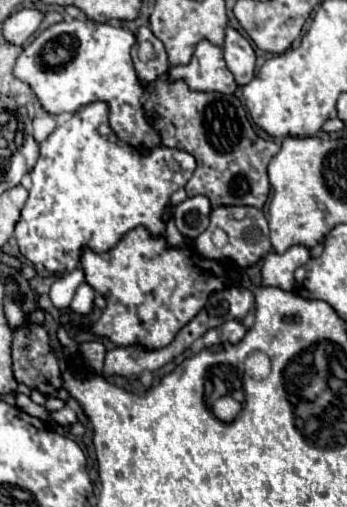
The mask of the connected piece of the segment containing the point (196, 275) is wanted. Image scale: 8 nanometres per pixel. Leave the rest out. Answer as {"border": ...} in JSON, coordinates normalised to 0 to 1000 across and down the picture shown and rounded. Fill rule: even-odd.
{"border":[[[389,450],[366,458],[343,481],[303,497],[280,501],[262,493],[245,493],[233,505],[233,529],[245,536],[251,560],[285,576],[297,588],[308,588],[308,623],[291,623],[280,635],[268,635],[256,647],[239,647],[228,639],[222,647],[256,651],[274,663],[314,667],[331,682],[412,682],[424,690],[458,690],[499,675],[504,659],[545,635],[568,615],[591,604],[608,576],[637,572],[660,556],[654,529],[625,513],[591,513],[550,489],[481,489],[476,469],[435,469],[418,450]]]}

